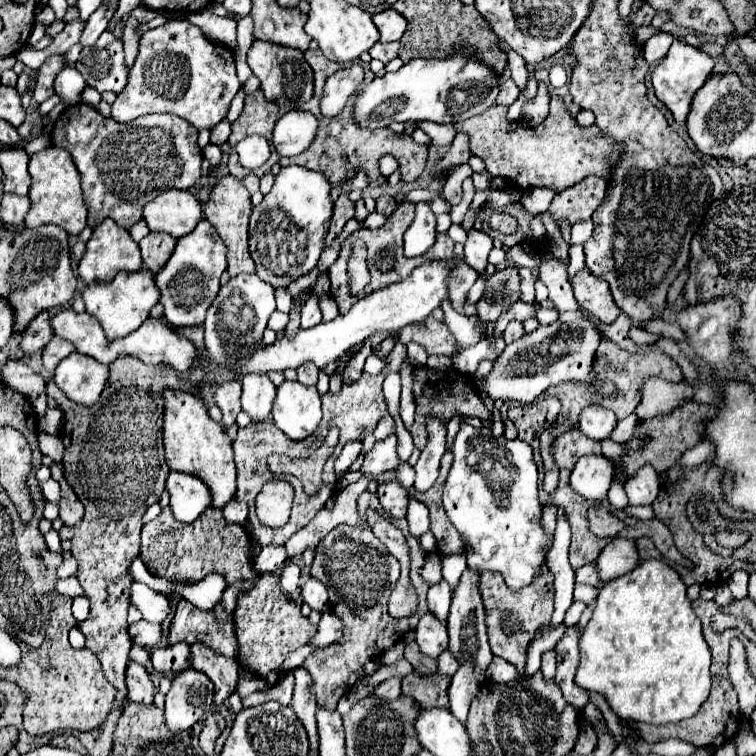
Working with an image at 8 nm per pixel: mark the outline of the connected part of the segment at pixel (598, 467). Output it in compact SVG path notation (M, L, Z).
M603 455L581 457L569 477L571 489L587 501L601 501L607 497L609 485L613 481L615 467Z

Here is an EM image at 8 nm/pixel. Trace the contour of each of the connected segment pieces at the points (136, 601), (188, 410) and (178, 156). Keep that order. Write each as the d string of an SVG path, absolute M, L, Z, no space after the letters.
M133 581L129 587L129 601L143 613L143 619L151 623L161 623L169 613L169 599L163 593L149 589L143 583Z
M165 389L165 417L163 417L163 445L169 469L195 475L201 479L213 499L213 507L225 507L237 491L232 441L225 429L207 415L205 403L195 393Z
M87 103L71 105L53 125L51 143L69 151L81 173L91 229L99 227L107 217L131 229L143 217L143 207L159 193L167 189L191 189L201 179L203 155L197 145L197 129L169 113L117 123Z

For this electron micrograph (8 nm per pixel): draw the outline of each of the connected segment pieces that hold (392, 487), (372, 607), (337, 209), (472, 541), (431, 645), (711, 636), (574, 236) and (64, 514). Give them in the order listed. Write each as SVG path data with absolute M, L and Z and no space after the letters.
M381 483L377 497L381 501L383 511L387 513L387 517L391 519L401 519L407 515L407 507L409 507L409 495L407 489L401 487L399 483Z
M367 523L361 527L337 525L329 531L315 549L311 575L327 587L331 609L345 625L343 637L337 643L313 651L303 661L303 669L309 669L309 675L313 677L319 707L335 709L339 699L359 681L359 669L369 659L391 649L407 631L415 629L415 625L407 623L407 619L393 619L387 613L387 599L397 581L399 563L387 553Z
M339 197L333 205L333 215L331 215L331 225L325 237L325 247L331 245L331 241L335 237L339 237L339 233L343 231L343 225L353 217L353 201L349 201L349 197Z
M461 423L451 453L455 459L445 481L443 507L465 539L467 567L477 573L499 571L511 589L529 585L553 543L553 537L547 537L539 525L537 465L531 447L519 439L493 439L487 427L477 429L471 423Z
M425 613L415 629L417 635L417 645L423 651L423 655L437 659L439 653L443 649L449 647L449 639L447 639L447 627L445 623L441 623L439 619L435 621L435 617L431 613Z
M695 599L693 601L693 609L697 613L697 617L703 623L703 637L713 653L713 665L711 665L711 675L713 675L713 687L711 687L711 695L709 699L701 705L699 713L695 713L691 719L683 719L679 723L673 725L647 725L647 723L635 723L637 729L641 731L641 739L647 743L657 743L657 741L665 741L663 737L675 737L675 739L683 739L687 743L693 743L695 747L721 747L721 743L727 743L735 737L737 729L739 729L739 701L737 701L737 693L735 689L729 685L729 677L725 673L725 665L727 665L727 653L729 653L729 639L735 633L713 633L711 629L711 617L713 613L719 613L721 607L715 601L705 601L705 599Z
M581 221L571 227L571 245L583 245L593 233L593 223L591 221Z
M65 477L59 479L61 483L61 501L59 501L59 517L65 525L77 525L83 519L83 503L75 497L75 491L65 483Z

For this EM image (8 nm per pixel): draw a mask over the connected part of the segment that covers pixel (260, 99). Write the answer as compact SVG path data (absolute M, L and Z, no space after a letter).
M255 91L245 97L245 109L239 119L233 123L233 133L229 137L231 147L249 135L261 135L271 143L271 133L279 117L287 113L287 107L279 107L273 101L267 101L261 91Z

